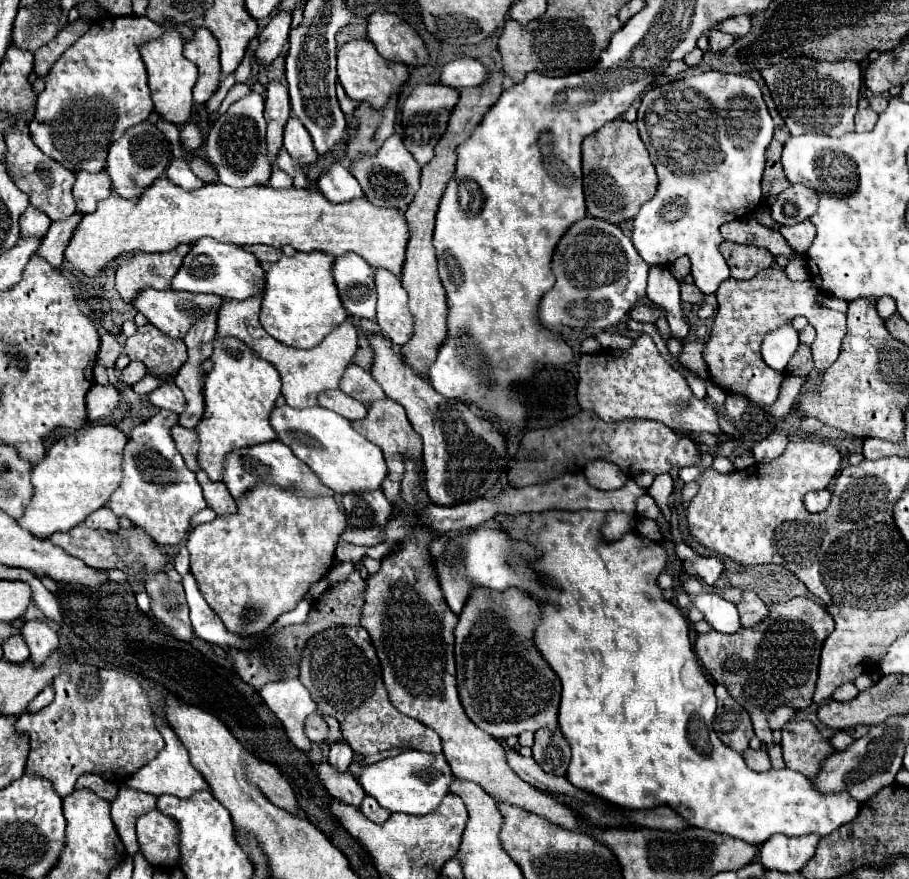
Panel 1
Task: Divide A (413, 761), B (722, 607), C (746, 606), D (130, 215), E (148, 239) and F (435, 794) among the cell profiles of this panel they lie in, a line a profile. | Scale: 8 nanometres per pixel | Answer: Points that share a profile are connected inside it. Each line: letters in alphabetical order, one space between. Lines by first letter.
A F
B
C
D E

